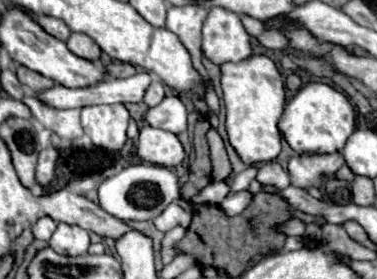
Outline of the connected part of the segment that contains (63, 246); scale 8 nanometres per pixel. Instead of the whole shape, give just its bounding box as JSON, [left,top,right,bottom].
[49,223,89,255]

